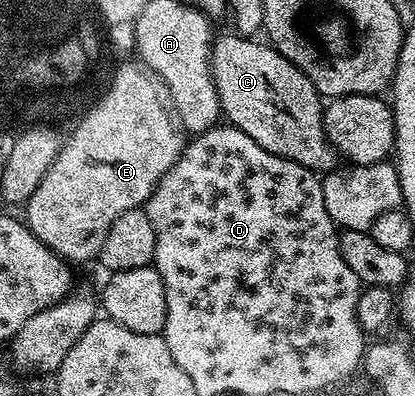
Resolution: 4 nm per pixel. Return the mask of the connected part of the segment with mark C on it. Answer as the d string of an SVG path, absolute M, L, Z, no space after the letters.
M217 35L211 46L210 67L223 119L242 134L250 134L270 154L290 158L317 174L333 171L338 156L324 136L322 97L310 78L271 44L231 35Z

